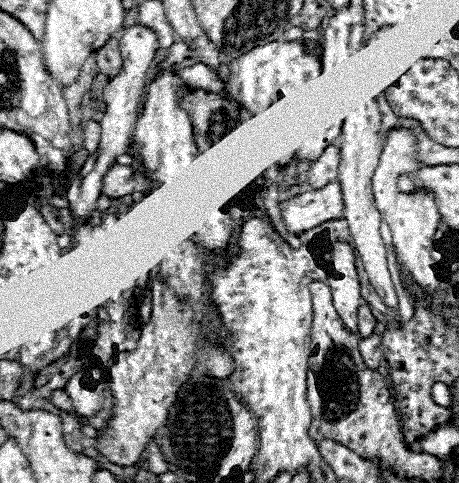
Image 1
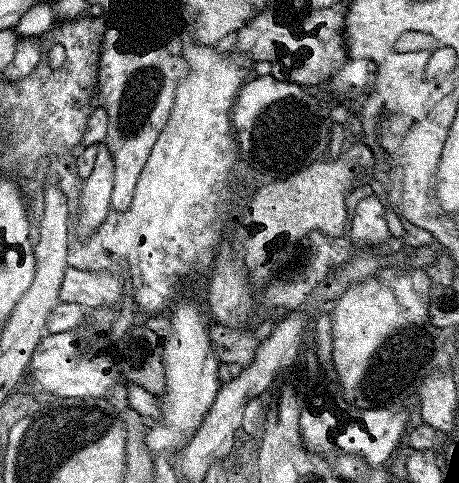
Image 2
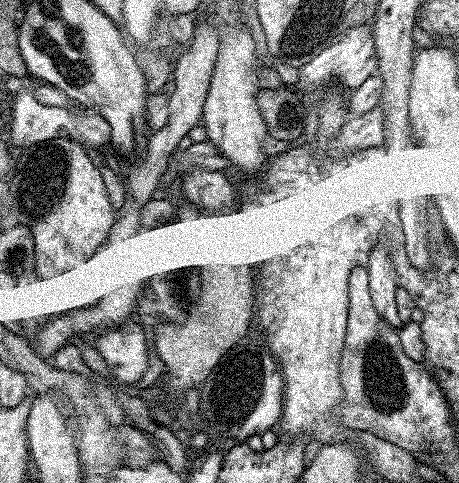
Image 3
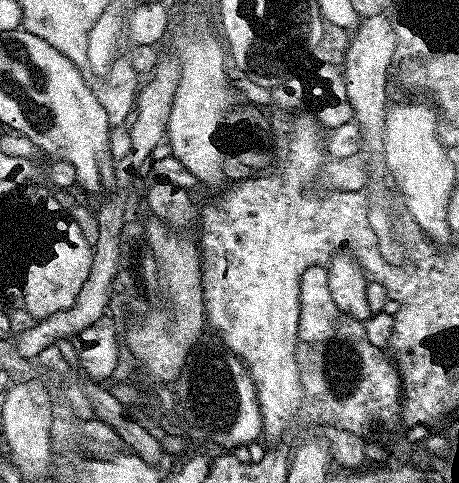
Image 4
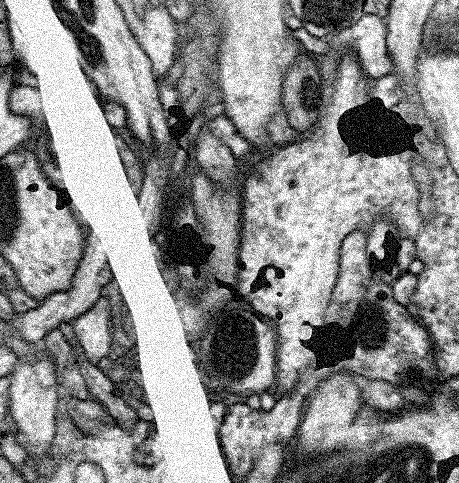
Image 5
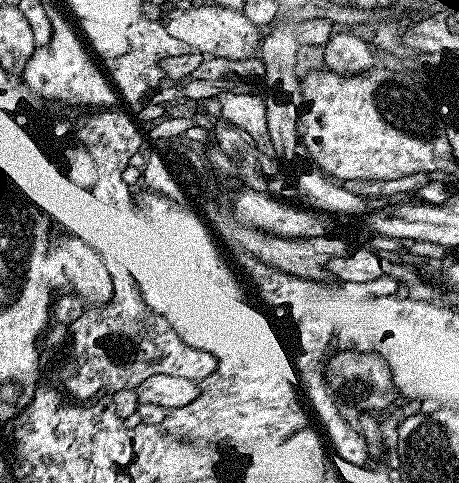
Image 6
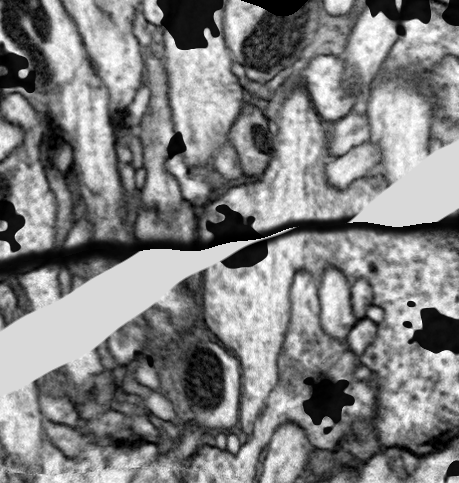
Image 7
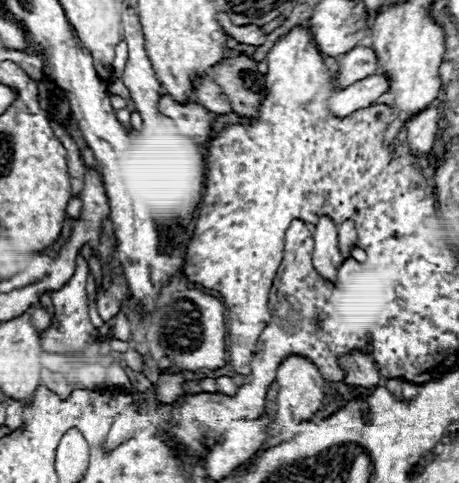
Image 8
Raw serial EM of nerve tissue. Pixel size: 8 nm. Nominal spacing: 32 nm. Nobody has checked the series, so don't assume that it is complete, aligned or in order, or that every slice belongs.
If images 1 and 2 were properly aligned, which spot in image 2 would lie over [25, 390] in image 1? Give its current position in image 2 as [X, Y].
[425, 248]

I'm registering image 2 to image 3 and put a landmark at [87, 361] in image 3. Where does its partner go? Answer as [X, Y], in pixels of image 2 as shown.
[402, 229]

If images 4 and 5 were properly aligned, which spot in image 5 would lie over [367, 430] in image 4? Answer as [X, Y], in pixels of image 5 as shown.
[406, 378]

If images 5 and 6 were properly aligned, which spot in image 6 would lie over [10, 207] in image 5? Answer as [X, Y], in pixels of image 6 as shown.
[399, 125]

